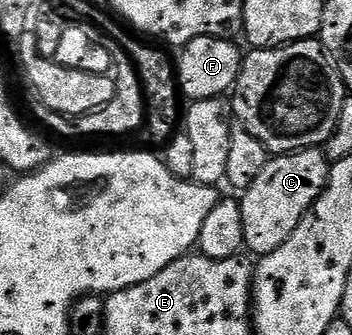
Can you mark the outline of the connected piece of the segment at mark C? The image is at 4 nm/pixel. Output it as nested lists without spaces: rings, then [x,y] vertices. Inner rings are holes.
[[[321,148],[283,153],[271,159],[268,167],[264,167],[264,171],[256,178],[256,183],[245,189],[240,197],[244,215],[245,248],[258,253],[257,255],[265,255],[284,244],[326,189],[330,166],[331,162],[326,160]]]

